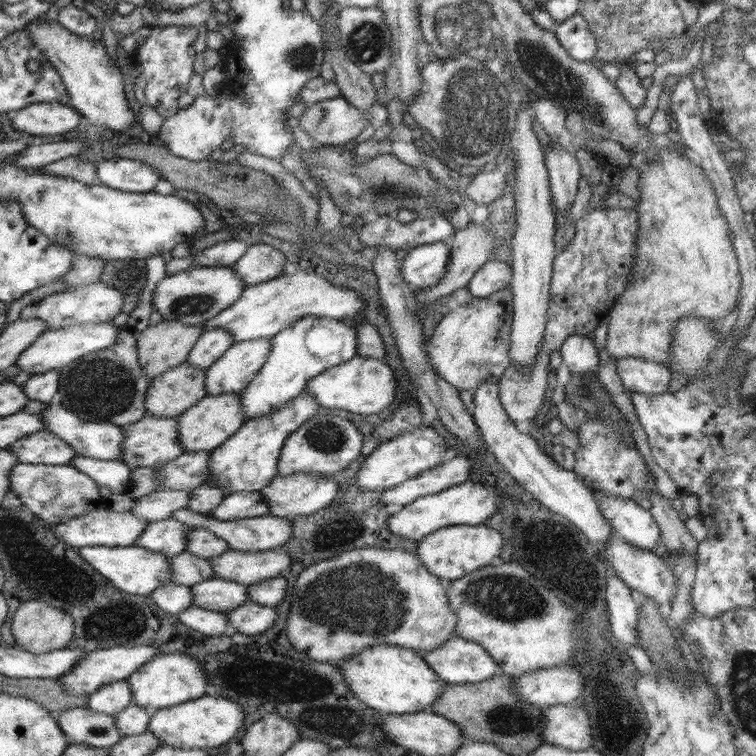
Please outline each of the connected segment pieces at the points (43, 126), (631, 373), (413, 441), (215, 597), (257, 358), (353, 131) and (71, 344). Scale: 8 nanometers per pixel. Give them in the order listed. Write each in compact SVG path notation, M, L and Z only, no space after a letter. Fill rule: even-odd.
M58 101L28 105L10 115L17 132L28 132L34 137L68 133L78 126L82 117L74 107Z
M626 357L618 358L616 365L626 391L645 396L669 393L670 382L674 376L664 364L644 358Z
M420 425L416 429L400 434L393 439L386 440L382 444L378 444L372 454L364 460L362 468L356 474L356 480L360 486L368 488L371 491L384 491L392 488L397 484L406 482L416 477L424 470L440 465L440 460L448 450L446 440L431 426Z
M206 579L190 586L190 589L194 593L192 605L216 612L234 610L248 601L248 585L239 582Z
M272 337L234 342L206 369L207 396L241 393L255 380L270 352Z
M340 95L336 98L323 100L307 106L303 115L300 116L300 126L314 140L314 146L344 145L354 139L366 124L372 121L371 111L364 111L352 105L346 97Z
M110 321L98 324L74 325L68 328L60 328L59 330L48 330L44 334L40 334L16 358L14 365L20 367L20 371L30 372L32 375L56 371L62 366L70 364L70 362L78 361L80 358L87 356L90 352L98 352L98 350L106 350L106 348L114 346L118 342L118 334L120 334L119 326L111 324Z

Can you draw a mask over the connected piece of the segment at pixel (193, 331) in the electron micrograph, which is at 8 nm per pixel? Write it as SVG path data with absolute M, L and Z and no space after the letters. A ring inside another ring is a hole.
M162 321L139 332L136 342L138 361L146 379L152 380L169 368L186 363L202 330L202 325Z

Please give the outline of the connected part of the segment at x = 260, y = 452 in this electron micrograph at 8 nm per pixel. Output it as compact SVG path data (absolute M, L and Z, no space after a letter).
M301 393L295 399L278 407L268 415L246 419L228 440L210 451L210 476L208 483L222 487L226 494L232 491L260 491L278 475L278 456L284 442L306 420L316 416L320 403L314 394Z

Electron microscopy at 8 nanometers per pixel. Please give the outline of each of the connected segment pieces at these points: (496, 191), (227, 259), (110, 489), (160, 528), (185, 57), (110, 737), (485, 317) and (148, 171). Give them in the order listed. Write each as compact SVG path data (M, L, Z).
M501 168L493 171L477 171L471 183L466 187L468 198L476 204L488 205L506 192L508 177Z
M233 238L226 242L218 242L210 248L193 254L194 267L230 267L234 265L245 253L249 252L243 240Z
M74 456L68 464L86 473L100 487L100 495L106 499L111 494L125 494L130 488L132 469L118 460L98 460L92 457Z
M171 516L164 520L150 522L148 526L145 534L142 534L142 537L132 545L169 556L186 551L190 532L195 530L192 525L186 525Z
M154 26L145 44L133 55L142 65L142 76L134 80L133 98L141 105L152 105L163 119L180 109L178 98L186 93L188 82L193 75L196 56L193 43L197 35L198 29L194 26Z
M88 706L68 708L55 713L55 716L70 745L84 744L108 749L118 745L125 738L117 728L114 715L94 711Z
M510 288L490 296L474 297L465 305L452 304L451 310L434 330L426 351L436 367L459 393L475 391L482 384L497 385L510 364L510 335L513 324L513 293Z
M129 158L97 162L96 175L102 185L133 193L150 192L158 182L162 182L162 175L156 167Z

